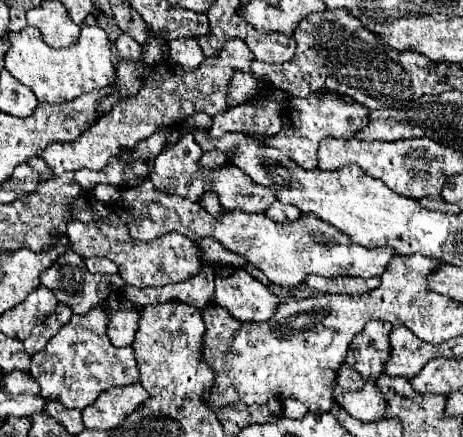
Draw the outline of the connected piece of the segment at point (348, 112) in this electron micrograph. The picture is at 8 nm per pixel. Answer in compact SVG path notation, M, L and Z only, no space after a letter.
M311 94L307 98L291 98L289 106L285 110L285 120L283 120L281 132L267 138L265 144L281 150L291 160L295 160L301 168L313 170L313 168L317 168L317 144L319 144L319 140L323 140L327 136L349 138L359 128L363 128L367 116L369 116L369 110L365 106L345 104L335 94L325 94L325 96L319 96L319 98L315 94Z

